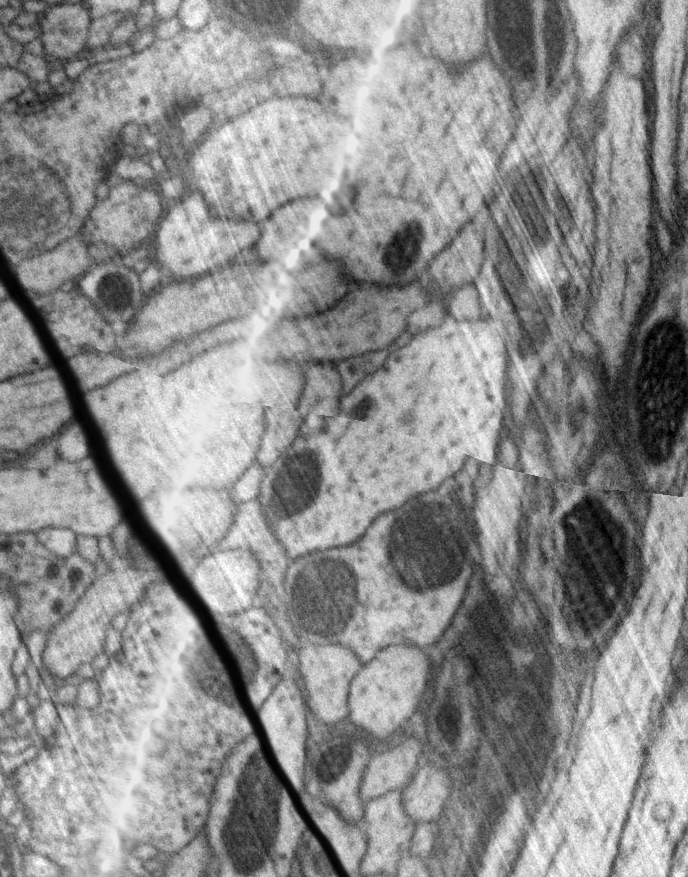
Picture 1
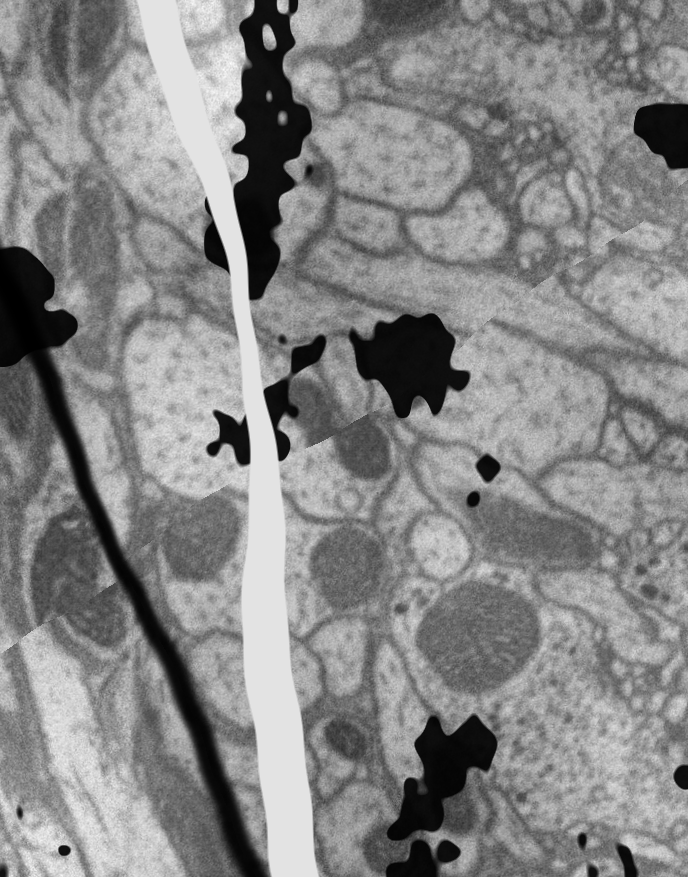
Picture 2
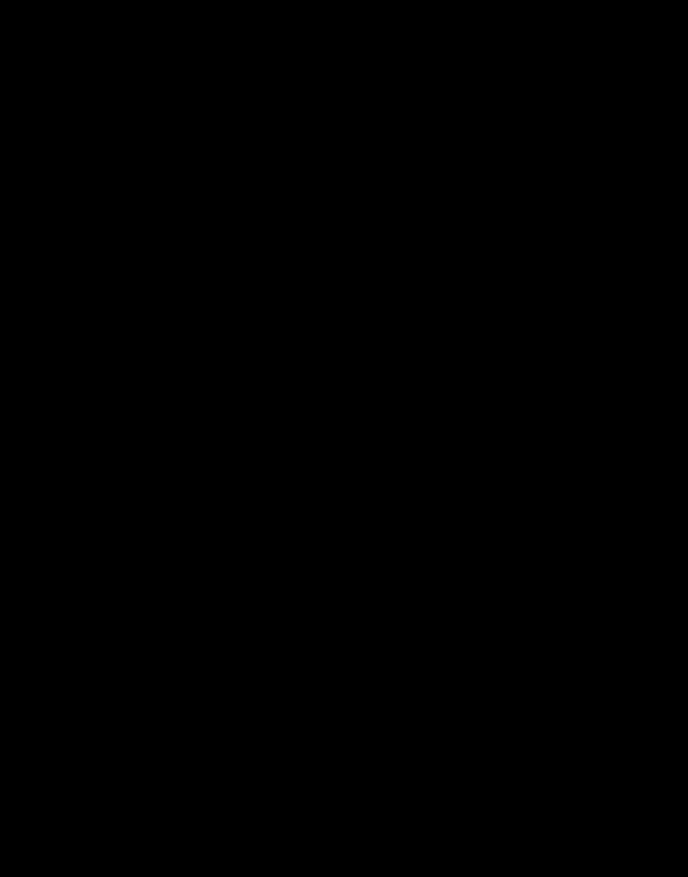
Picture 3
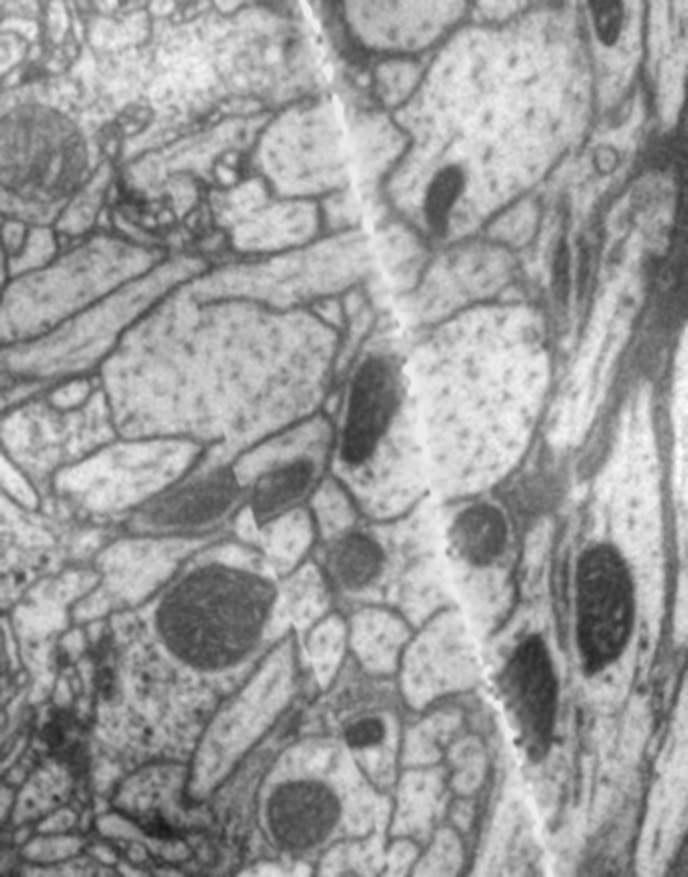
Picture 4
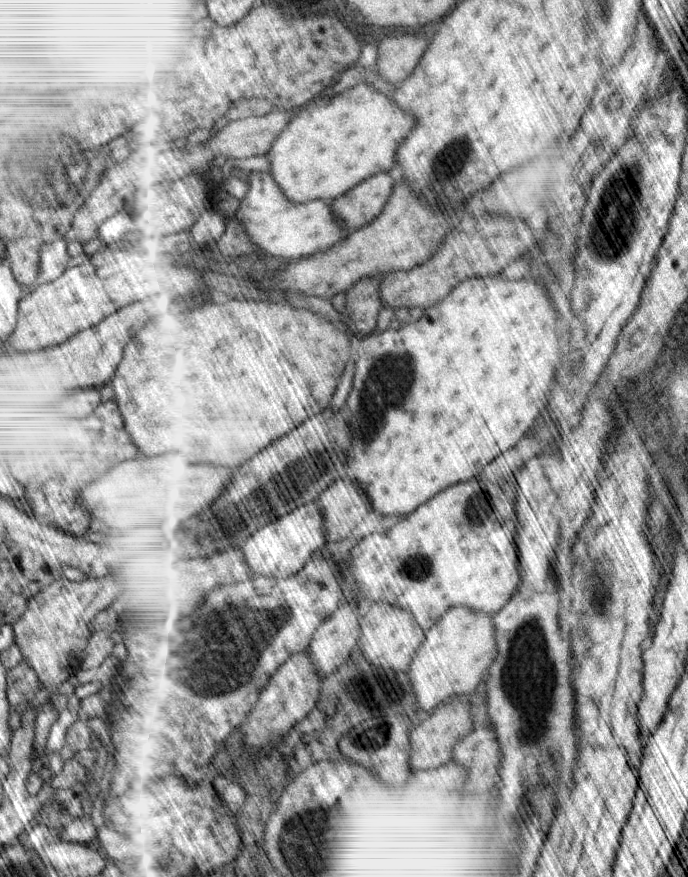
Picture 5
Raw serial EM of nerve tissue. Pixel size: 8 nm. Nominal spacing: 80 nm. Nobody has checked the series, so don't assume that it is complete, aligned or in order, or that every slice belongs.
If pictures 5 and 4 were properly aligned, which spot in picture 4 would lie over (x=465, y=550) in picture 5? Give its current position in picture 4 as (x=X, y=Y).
(x=469, y=566)

